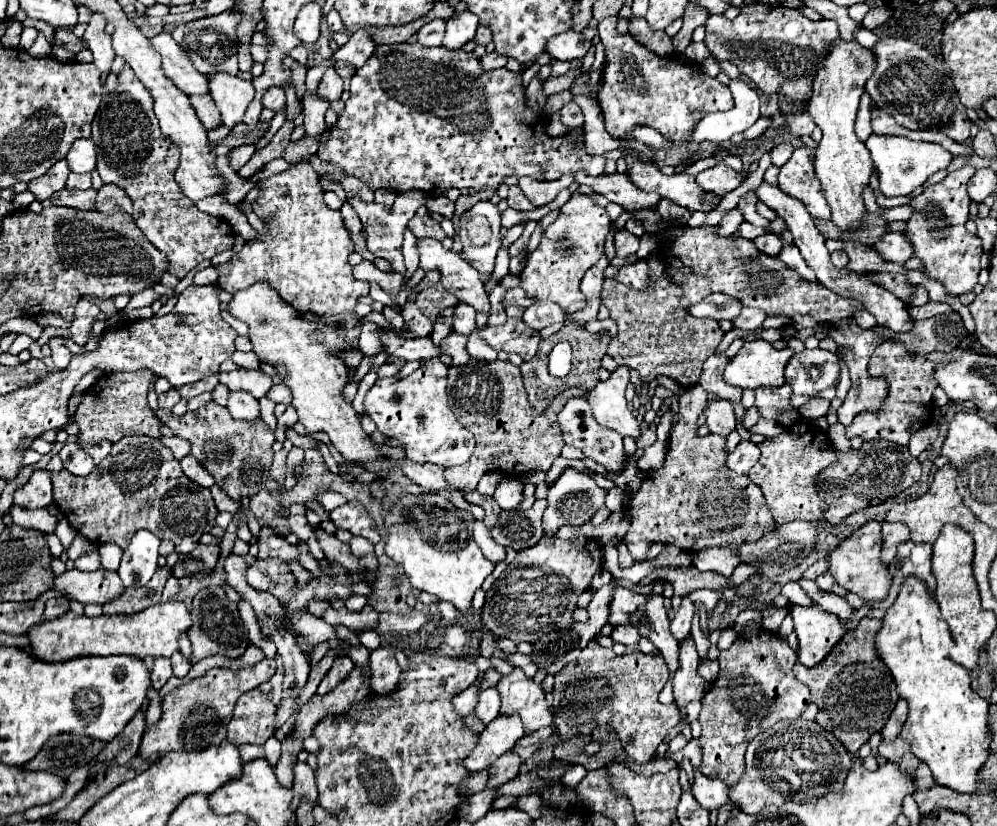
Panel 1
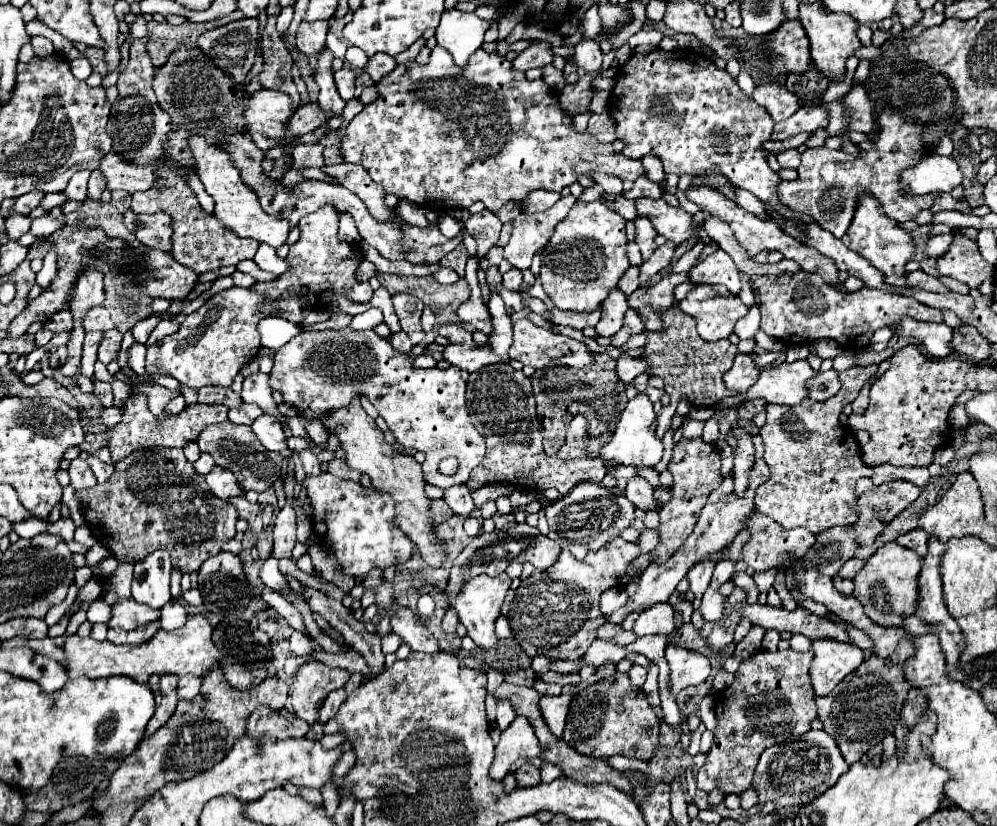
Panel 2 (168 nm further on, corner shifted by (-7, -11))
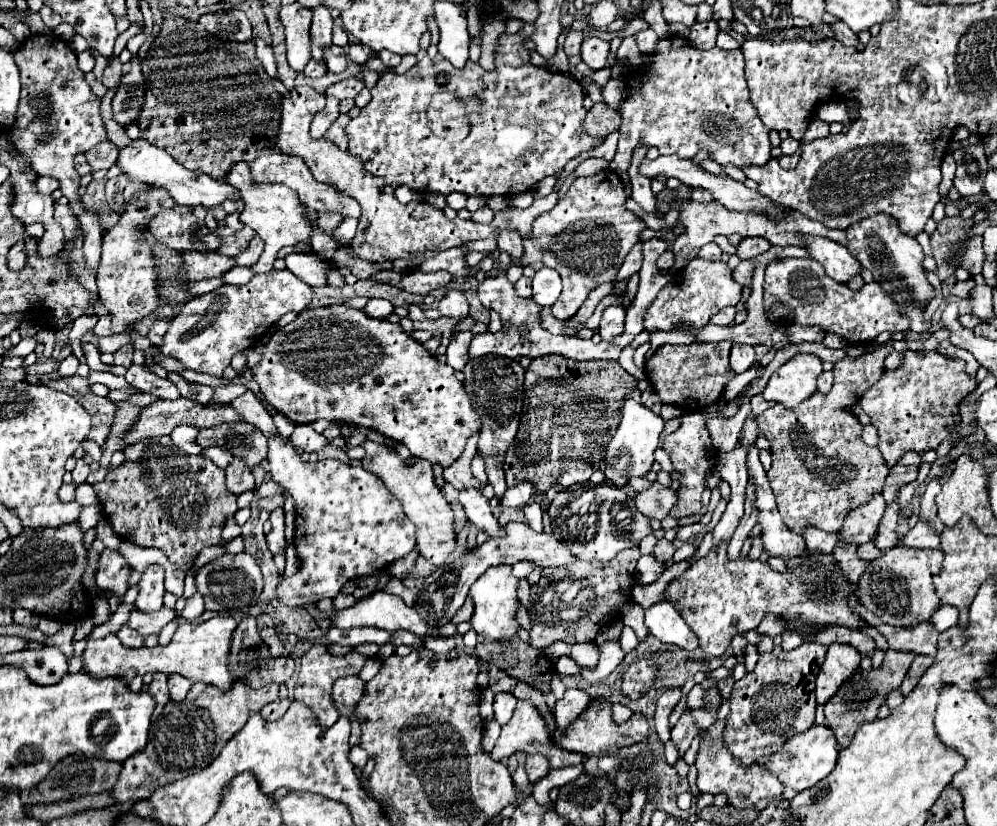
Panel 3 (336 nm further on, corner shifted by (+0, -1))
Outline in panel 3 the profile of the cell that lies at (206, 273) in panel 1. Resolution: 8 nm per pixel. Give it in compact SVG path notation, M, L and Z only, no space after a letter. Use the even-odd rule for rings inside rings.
M234 163L232 171L228 171L228 175L224 177L226 183L230 183L232 187L238 187L240 199L244 201L244 211L240 213L240 221L248 227L252 227L256 233L260 233L260 237L266 247L260 255L258 262L250 267L255 273L265 273L271 271L276 259L276 253L286 247L286 245L296 245L298 241L308 241L310 239L310 221L304 213L304 209L300 207L302 203L298 201L298 195L288 189L286 185L270 185L270 183L252 183L252 175L248 169L248 163Z

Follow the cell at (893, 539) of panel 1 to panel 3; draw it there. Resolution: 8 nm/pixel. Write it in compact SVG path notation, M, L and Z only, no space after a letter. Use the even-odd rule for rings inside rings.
M918 521L904 537L900 537L900 543L906 547L936 549L940 545L940 537L924 521Z

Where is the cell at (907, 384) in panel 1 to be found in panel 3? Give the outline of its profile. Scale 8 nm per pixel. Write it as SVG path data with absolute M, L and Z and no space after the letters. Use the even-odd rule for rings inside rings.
M908 349L900 365L894 371L884 371L882 379L860 397L862 411L878 429L878 449L888 467L896 465L908 451L936 449L952 431L956 405L976 387L978 383L966 375L962 359L952 359L938 351Z

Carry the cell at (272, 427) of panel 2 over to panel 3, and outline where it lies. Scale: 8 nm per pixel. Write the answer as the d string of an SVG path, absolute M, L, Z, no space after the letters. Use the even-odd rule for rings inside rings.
M278 433L268 437L268 463L272 479L292 495L296 509L294 545L300 557L300 571L282 581L276 589L276 597L284 605L302 607L306 603L316 603L322 597L334 597L346 581L366 577L378 569L386 569L388 563L408 555L414 549L416 527L406 519L400 501L374 473L362 467L354 469L352 465L334 459L304 463L290 441L286 441L286 437L280 437Z

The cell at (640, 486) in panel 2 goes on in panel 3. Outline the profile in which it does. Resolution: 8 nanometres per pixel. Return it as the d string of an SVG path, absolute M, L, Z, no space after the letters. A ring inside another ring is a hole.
M654 481L648 489L636 493L632 501L634 501L634 507L642 515L662 521L668 515L668 511L672 509L672 505L676 503L676 493L672 489L660 485L658 481Z

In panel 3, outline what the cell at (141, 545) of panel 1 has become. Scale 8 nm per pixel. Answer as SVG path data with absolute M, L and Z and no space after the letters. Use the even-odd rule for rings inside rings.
M152 563L144 569L140 581L138 581L138 597L136 607L140 611L156 611L162 607L164 597L164 567L158 563Z

